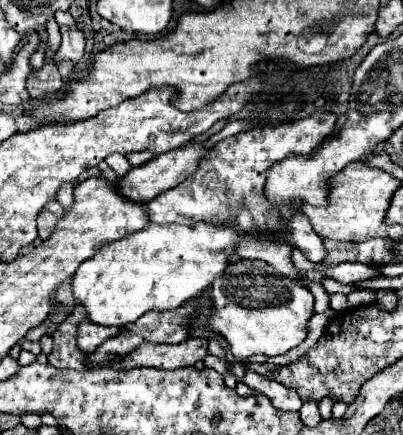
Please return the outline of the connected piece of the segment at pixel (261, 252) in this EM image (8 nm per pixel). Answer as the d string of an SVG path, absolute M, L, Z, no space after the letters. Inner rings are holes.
M244 241L244 245L240 245L238 255L244 259L262 259L268 265L272 265L278 273L284 273L286 277L296 279L298 277L298 269L292 265L290 261L290 247L286 247L284 243L256 243L256 241Z

